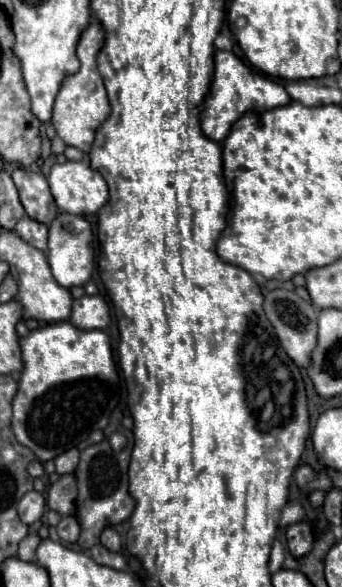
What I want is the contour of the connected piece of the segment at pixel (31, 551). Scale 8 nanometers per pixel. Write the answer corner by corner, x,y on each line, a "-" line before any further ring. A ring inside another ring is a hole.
27,535
21,545
19,545
19,551
17,551
17,557
21,561
35,561
35,549
39,545
39,535

